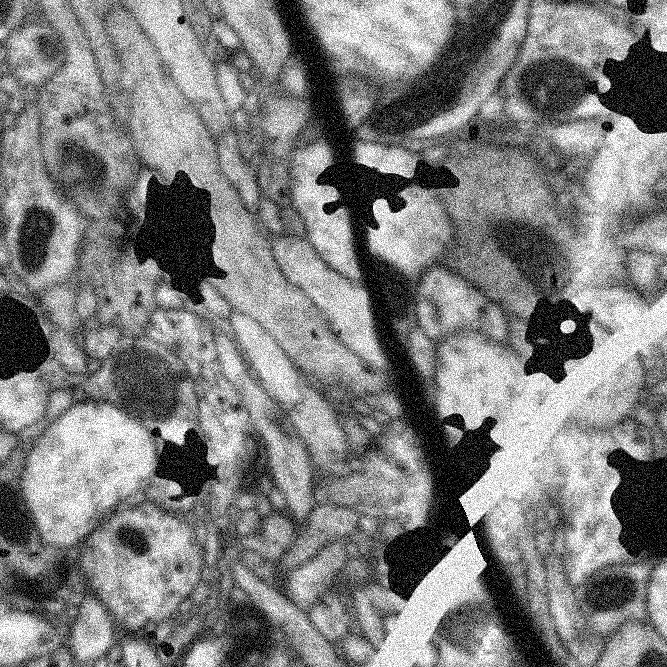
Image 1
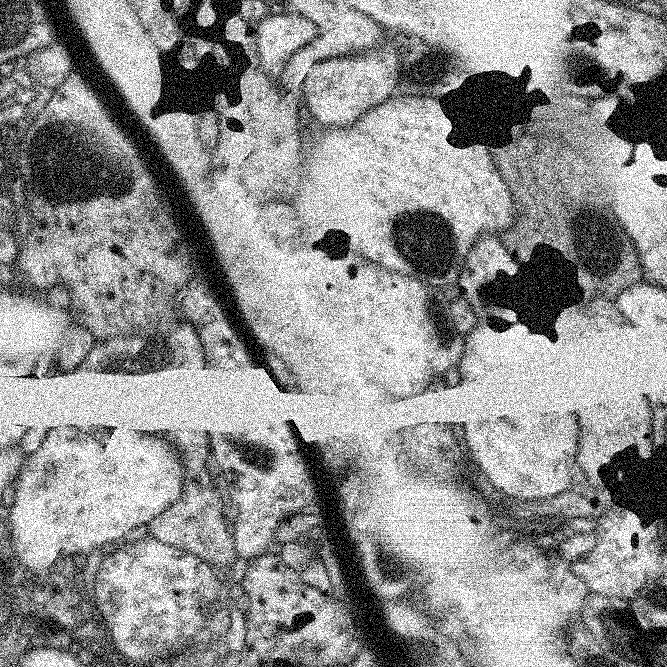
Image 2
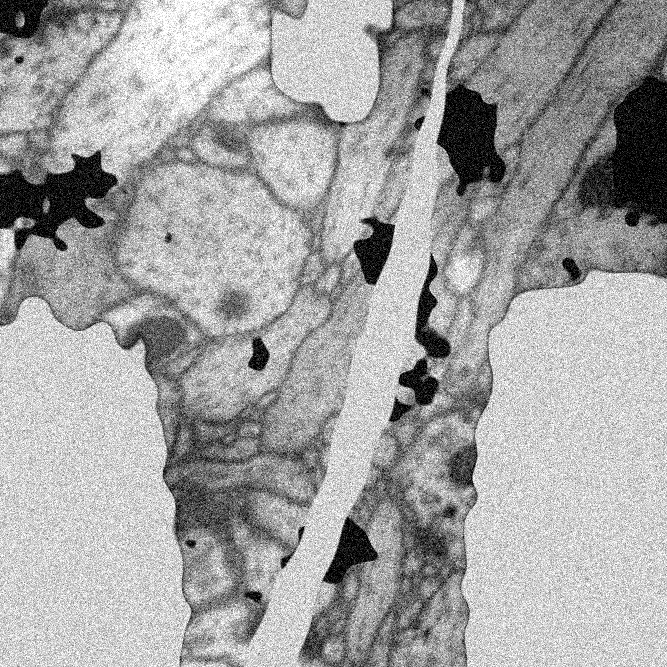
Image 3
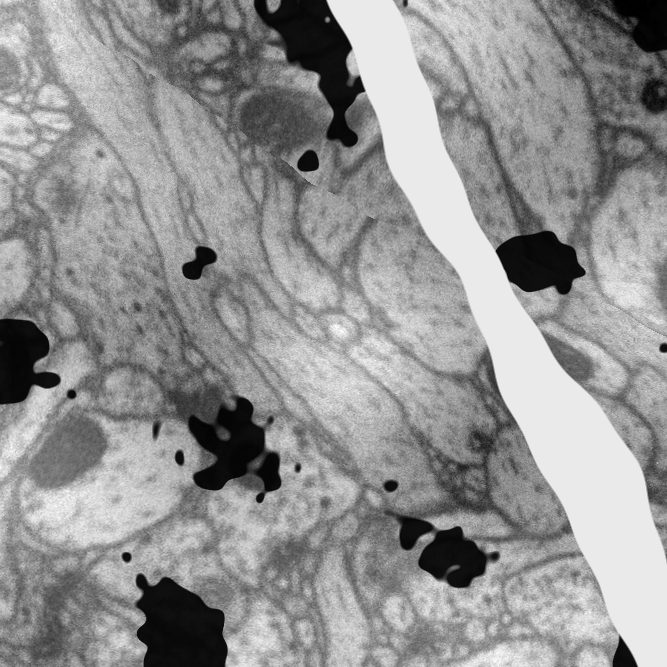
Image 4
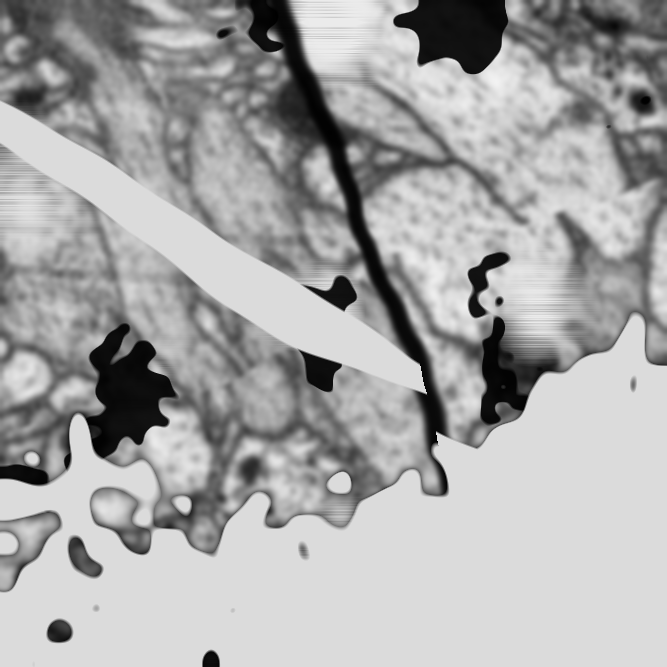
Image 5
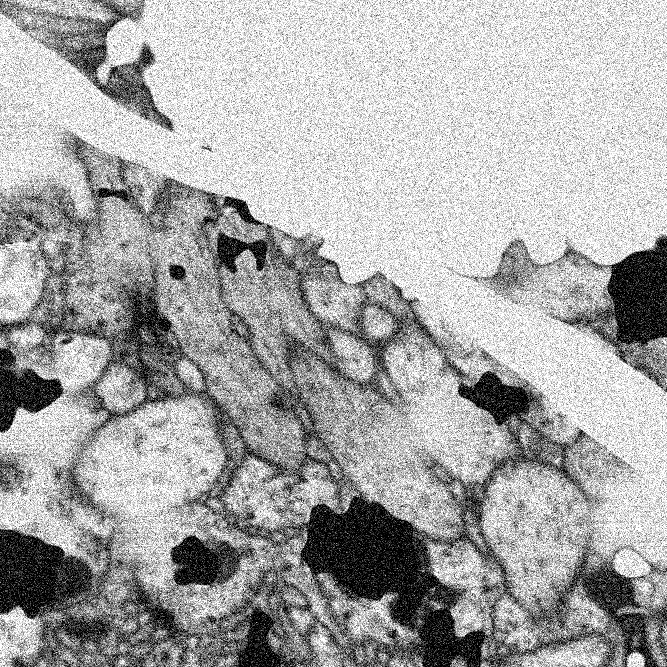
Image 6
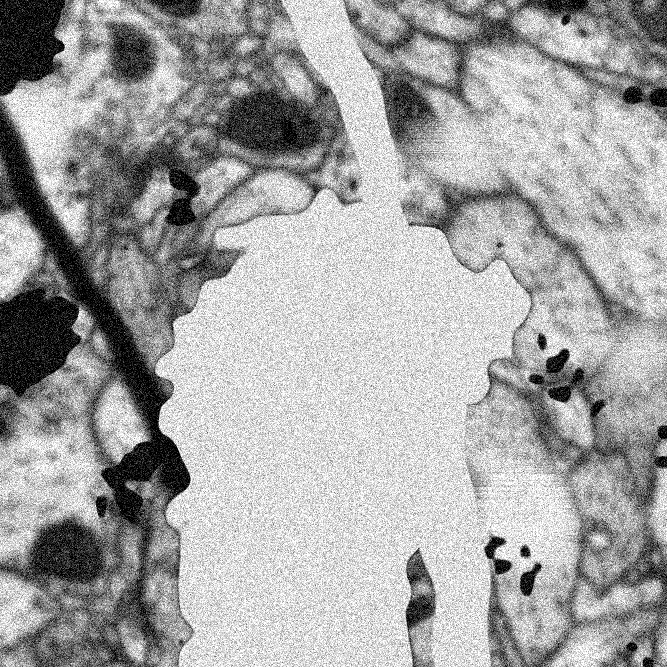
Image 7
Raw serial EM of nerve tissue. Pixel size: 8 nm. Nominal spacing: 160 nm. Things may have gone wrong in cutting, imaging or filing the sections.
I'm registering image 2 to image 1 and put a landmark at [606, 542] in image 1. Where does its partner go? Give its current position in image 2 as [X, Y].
[640, 558]

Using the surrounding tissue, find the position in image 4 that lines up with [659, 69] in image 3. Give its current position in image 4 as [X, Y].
[69, 106]

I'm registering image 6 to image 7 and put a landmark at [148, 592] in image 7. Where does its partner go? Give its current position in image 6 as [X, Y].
[158, 596]

